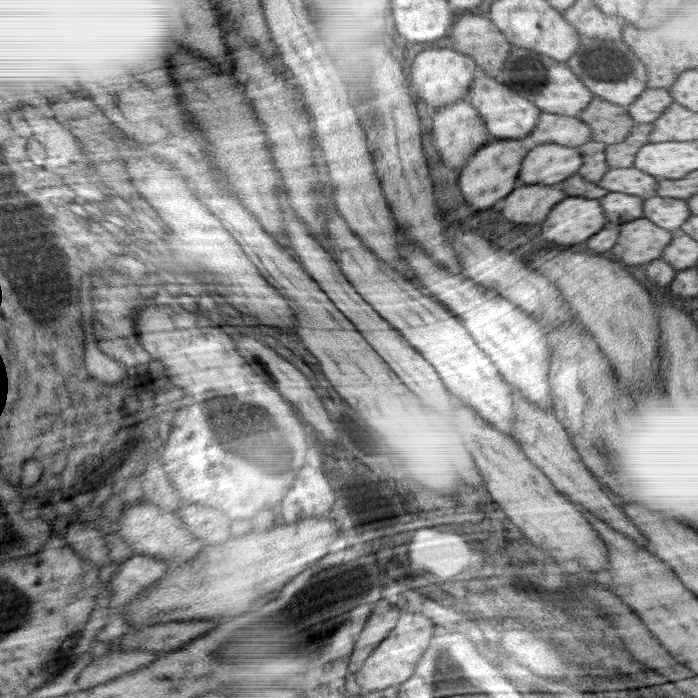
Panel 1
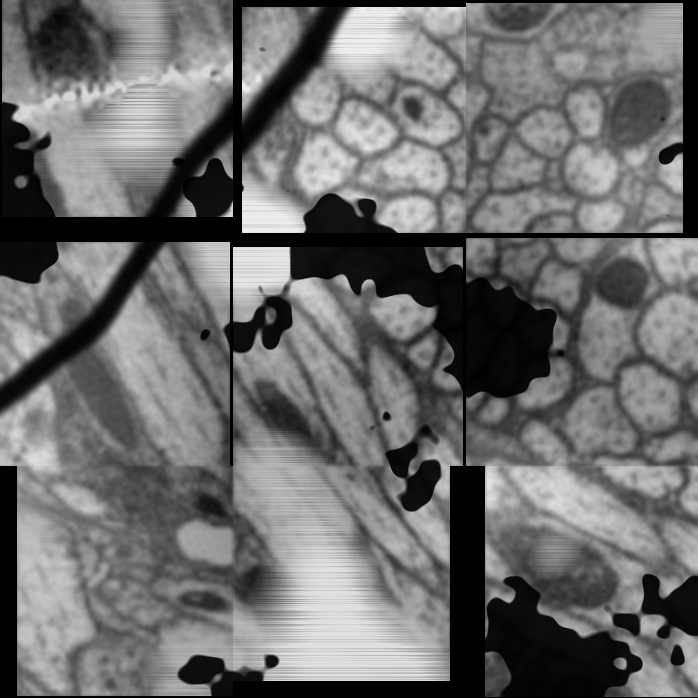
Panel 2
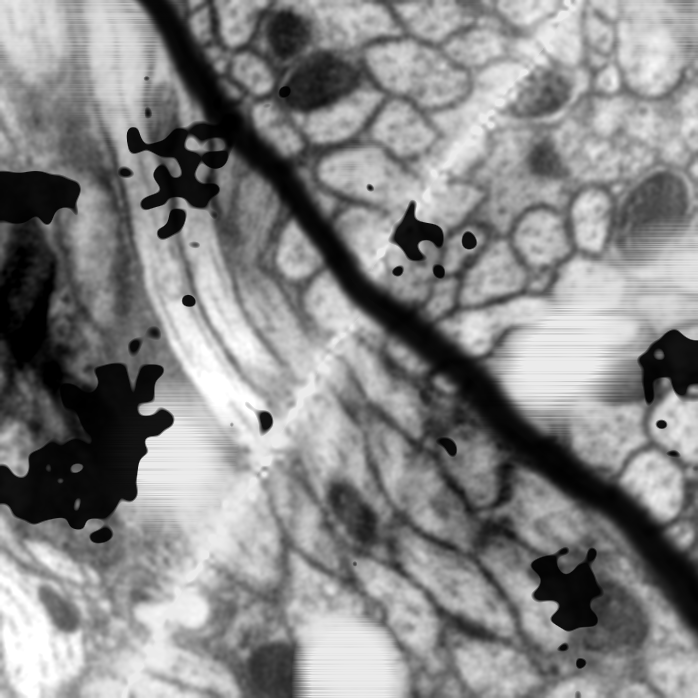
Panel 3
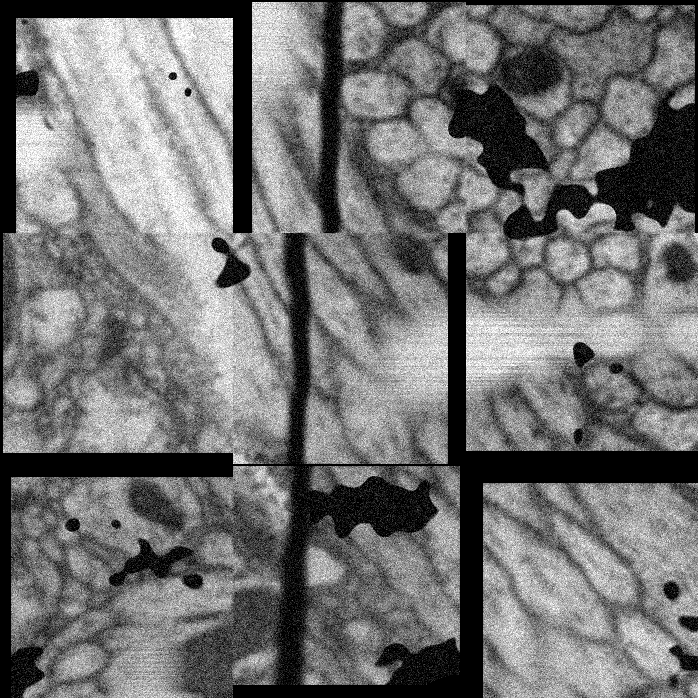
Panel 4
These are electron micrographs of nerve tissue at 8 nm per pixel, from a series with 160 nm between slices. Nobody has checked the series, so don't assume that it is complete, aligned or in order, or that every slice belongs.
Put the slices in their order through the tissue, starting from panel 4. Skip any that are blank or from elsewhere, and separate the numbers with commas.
4, 1, 2, 3

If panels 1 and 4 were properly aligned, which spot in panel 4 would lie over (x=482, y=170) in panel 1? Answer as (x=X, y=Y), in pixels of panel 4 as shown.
(x=404, y=180)

